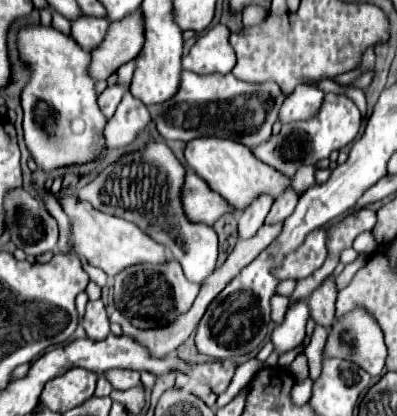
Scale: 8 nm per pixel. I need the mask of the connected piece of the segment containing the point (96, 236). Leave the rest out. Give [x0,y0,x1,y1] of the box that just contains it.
[58,194,172,276]

